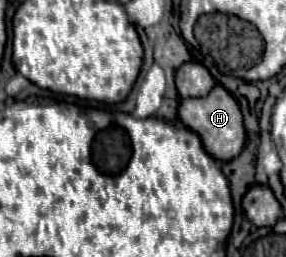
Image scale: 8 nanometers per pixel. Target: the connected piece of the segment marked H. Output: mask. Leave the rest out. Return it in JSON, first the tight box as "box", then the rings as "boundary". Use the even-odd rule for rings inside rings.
{"box":[178,85,246,161],"boundary":[[[216,85],[210,95],[206,97],[190,97],[190,99],[182,99],[180,109],[178,109],[178,117],[182,119],[182,123],[186,127],[190,127],[192,131],[196,131],[204,143],[204,149],[222,161],[230,161],[234,159],[242,147],[244,147],[244,139],[246,139],[246,129],[244,129],[244,119],[242,119],[242,111],[238,101],[232,97],[232,93],[228,93],[222,85]]]}

